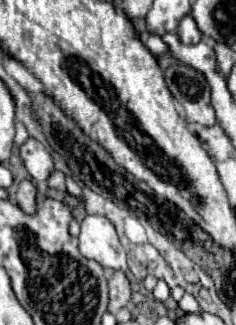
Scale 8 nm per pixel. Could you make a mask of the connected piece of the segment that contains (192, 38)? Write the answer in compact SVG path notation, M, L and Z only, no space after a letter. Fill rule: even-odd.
M185 16L177 28L177 36L181 40L181 44L197 44L201 42L201 32L195 24L195 20L191 16Z

